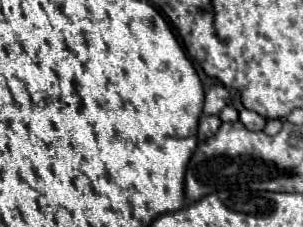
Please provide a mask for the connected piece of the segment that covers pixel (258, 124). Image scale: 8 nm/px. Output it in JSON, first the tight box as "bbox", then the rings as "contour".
{"bbox":[239,108,265,130],"contour":[[[243,108],[241,112],[239,112],[239,120],[243,122],[243,126],[247,128],[247,130],[263,130],[265,128],[265,118],[263,116],[259,116],[257,112],[251,112],[251,110],[247,110],[247,108]]]}

